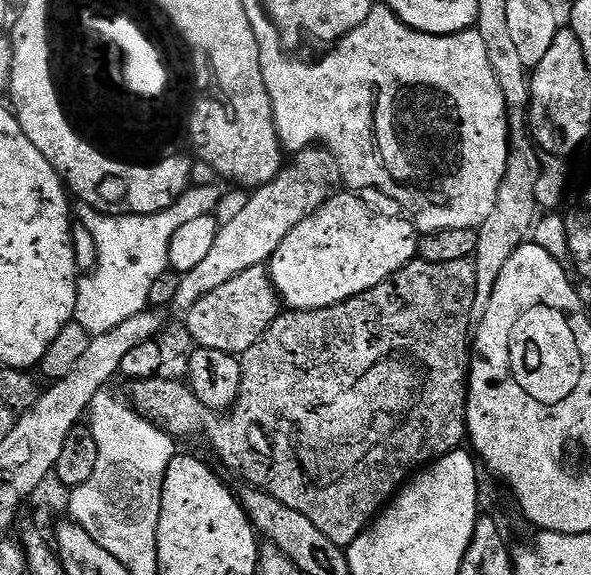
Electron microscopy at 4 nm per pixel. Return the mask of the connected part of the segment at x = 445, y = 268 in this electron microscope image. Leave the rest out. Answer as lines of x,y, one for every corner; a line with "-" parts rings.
421,259
409,261
408,264
400,271
396,271
387,281
381,281
376,287
372,287
368,291
364,291
360,295
356,295
352,299
348,299
344,303
336,303
332,307
324,307
323,309
300,309
297,311
282,311
273,323
268,327
268,331
264,331
264,335
256,343
252,343
252,347
248,347
248,351
240,354
242,362
242,383
240,385
240,395
236,399
236,403
227,409
225,413
217,413
208,407
204,407
204,403
200,403
200,399
196,399
196,395
190,390
189,384
185,380
173,381
167,375
159,375
152,379
144,379
143,381
129,382
130,397
128,396
129,404
133,405
134,409
141,417
148,419
156,427
163,429
169,437
181,439
181,437
203,437
208,444
214,448
214,453
235,473
238,477
243,477
241,480
245,484
254,486
255,489
264,491
268,495
272,495
272,499
280,499
280,503
284,503
284,507
292,507
292,511
300,511
300,515
305,515
307,519
315,525
323,535
328,535
328,539
332,539
332,543
343,547
349,547
350,544
358,538
361,533
366,531
371,521
394,500
399,489
406,484
407,481
413,478
414,474
419,472
423,467
438,461
444,455
448,455
454,449
463,448
464,442
467,440
468,434
466,431
466,395
468,392
468,374
470,371
470,359
472,356
472,307
476,303
476,267
473,260
465,261
464,259
456,259
456,263
428,263

